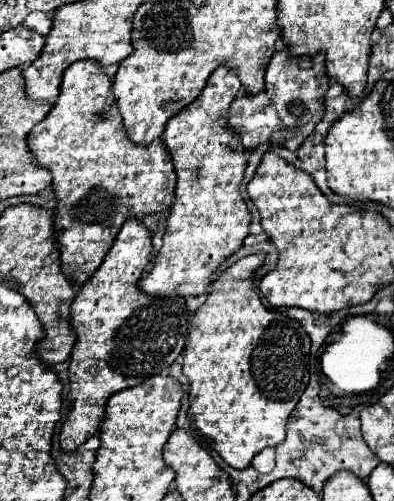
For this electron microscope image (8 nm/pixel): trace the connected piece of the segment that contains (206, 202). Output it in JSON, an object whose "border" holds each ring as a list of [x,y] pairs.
{"border":[[[220,66],[208,78],[202,94],[168,120],[160,136],[172,156],[178,184],[162,236],[164,244],[152,268],[138,282],[138,288],[148,296],[190,298],[206,292],[210,274],[226,256],[234,254],[248,236],[250,214],[240,196],[246,158],[240,140],[226,126],[228,108],[240,88],[236,74],[228,66]]]}

